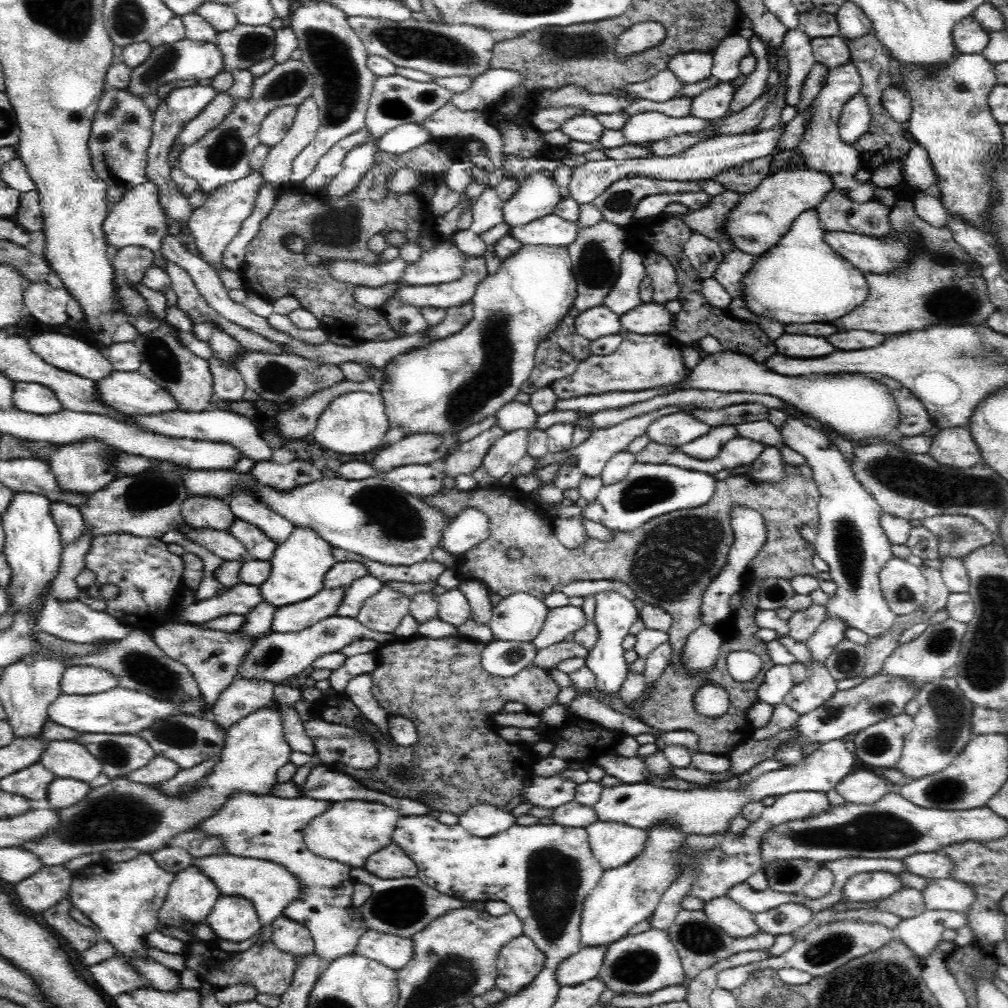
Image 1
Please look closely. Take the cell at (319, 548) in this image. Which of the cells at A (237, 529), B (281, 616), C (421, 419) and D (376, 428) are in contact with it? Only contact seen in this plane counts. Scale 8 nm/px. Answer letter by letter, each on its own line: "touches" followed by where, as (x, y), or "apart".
A: touches (271, 554)
B: touches (300, 600)
C: apart
D: apart

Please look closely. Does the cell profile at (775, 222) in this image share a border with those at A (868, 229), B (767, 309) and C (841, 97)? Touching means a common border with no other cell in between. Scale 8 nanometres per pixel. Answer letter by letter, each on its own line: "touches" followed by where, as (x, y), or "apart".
A: touches (823, 198)
B: touches (785, 231)
C: touches (826, 172)

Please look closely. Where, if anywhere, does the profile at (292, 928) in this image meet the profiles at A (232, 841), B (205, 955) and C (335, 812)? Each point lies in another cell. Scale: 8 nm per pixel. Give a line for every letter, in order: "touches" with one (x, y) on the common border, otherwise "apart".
A: touches (304, 926)
B: touches (281, 950)
C: apart

